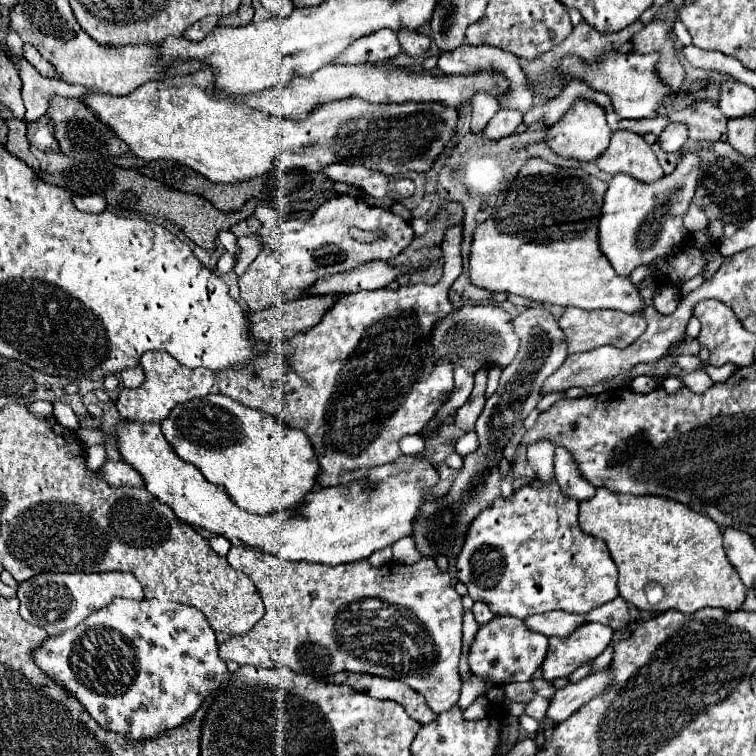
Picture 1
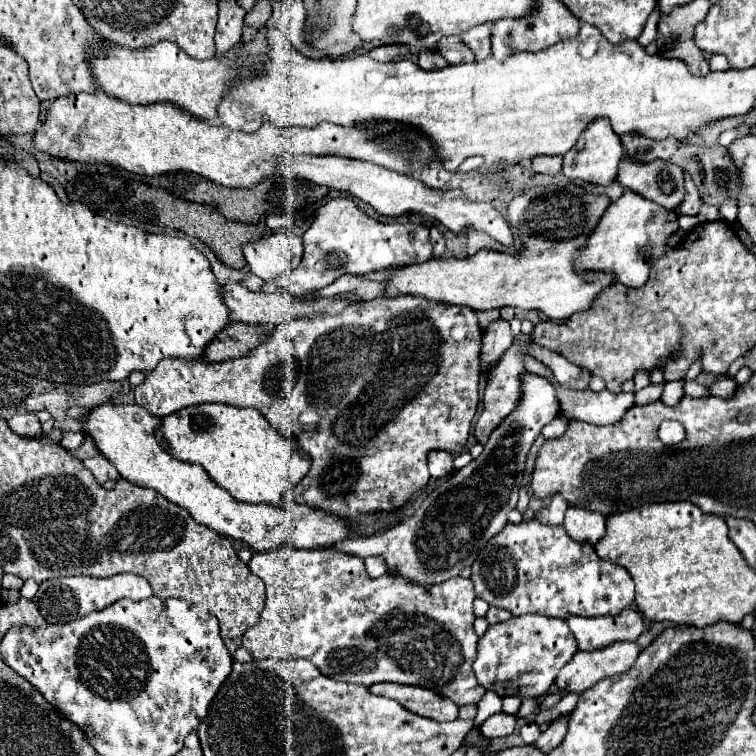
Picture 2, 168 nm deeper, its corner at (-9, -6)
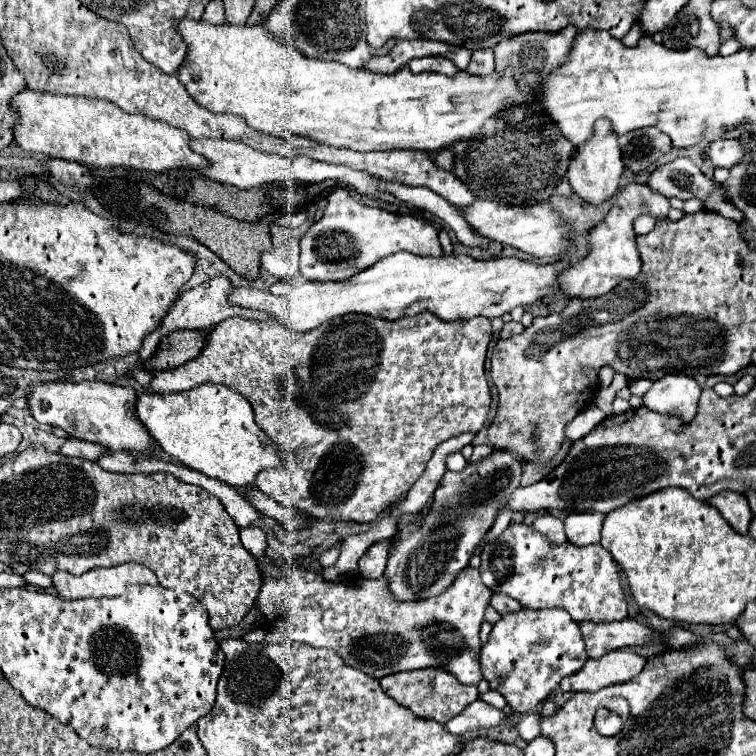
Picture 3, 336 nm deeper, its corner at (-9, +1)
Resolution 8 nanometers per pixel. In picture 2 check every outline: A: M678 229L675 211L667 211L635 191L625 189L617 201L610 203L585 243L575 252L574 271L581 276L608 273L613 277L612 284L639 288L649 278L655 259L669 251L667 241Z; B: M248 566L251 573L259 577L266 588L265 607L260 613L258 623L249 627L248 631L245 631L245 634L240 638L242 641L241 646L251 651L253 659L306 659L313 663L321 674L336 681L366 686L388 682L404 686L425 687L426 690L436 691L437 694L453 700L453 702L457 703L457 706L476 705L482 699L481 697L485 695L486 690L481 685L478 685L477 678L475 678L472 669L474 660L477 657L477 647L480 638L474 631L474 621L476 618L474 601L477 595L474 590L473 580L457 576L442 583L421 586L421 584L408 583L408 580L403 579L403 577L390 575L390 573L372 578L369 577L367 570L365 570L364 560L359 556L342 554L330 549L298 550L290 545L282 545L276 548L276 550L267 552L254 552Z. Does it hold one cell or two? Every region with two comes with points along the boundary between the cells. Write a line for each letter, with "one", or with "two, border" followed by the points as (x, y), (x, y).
A: one
B: one

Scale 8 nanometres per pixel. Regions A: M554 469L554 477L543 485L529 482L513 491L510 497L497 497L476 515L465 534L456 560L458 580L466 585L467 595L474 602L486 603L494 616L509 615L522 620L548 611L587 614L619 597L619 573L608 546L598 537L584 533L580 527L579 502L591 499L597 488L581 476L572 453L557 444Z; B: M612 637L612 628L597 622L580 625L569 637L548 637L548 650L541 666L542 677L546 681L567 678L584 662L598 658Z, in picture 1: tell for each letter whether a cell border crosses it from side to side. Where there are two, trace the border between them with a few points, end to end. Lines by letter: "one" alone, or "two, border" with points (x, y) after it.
A: two, border (555, 477), (559, 486), (569, 496), (579, 501)
B: one

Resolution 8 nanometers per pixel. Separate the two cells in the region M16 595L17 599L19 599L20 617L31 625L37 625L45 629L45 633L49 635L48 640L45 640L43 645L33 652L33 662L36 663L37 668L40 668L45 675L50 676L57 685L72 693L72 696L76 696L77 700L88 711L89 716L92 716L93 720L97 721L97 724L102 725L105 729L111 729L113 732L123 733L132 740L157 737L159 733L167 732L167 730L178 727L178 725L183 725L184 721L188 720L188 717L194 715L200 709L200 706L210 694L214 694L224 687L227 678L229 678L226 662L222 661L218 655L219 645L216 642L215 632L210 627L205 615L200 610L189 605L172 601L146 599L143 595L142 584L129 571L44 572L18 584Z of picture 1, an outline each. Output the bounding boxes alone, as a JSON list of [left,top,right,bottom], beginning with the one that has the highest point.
[[16,571,144,637],[33,598,229,740]]

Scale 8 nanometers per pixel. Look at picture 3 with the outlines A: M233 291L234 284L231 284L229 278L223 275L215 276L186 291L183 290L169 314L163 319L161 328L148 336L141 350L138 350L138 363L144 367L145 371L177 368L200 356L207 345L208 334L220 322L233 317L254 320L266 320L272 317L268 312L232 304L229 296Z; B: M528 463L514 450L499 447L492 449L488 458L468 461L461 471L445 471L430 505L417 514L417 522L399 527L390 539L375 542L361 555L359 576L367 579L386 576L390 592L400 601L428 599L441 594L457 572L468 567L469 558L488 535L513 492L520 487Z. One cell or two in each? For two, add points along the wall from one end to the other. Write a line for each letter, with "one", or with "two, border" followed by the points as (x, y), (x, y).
A: two, border (210, 329), (174, 329), (170, 331), (159, 340), (150, 357), (141, 364)
B: two, border (390, 539), (388, 541), (389, 546), (384, 574)

